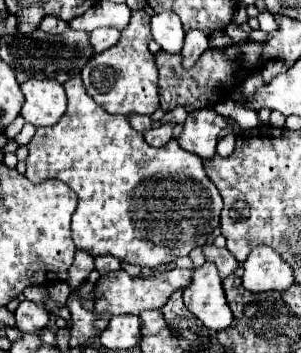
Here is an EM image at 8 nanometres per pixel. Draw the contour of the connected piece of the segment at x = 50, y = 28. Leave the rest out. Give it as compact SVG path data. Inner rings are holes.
M45 17L41 23L39 23L41 31L47 31L47 33L53 33L53 35L59 35L63 31L69 29L69 25L65 21L59 21L59 19L53 19L53 17Z

